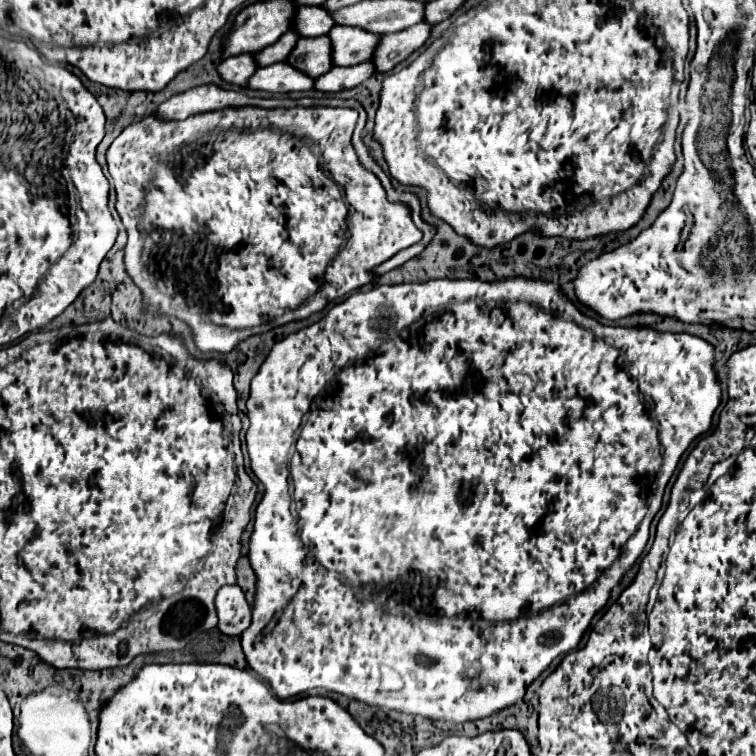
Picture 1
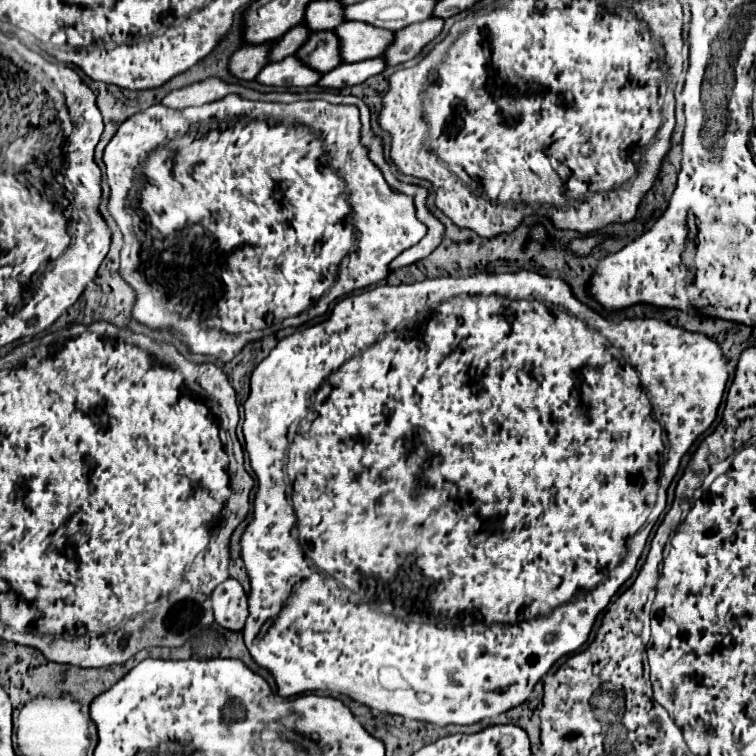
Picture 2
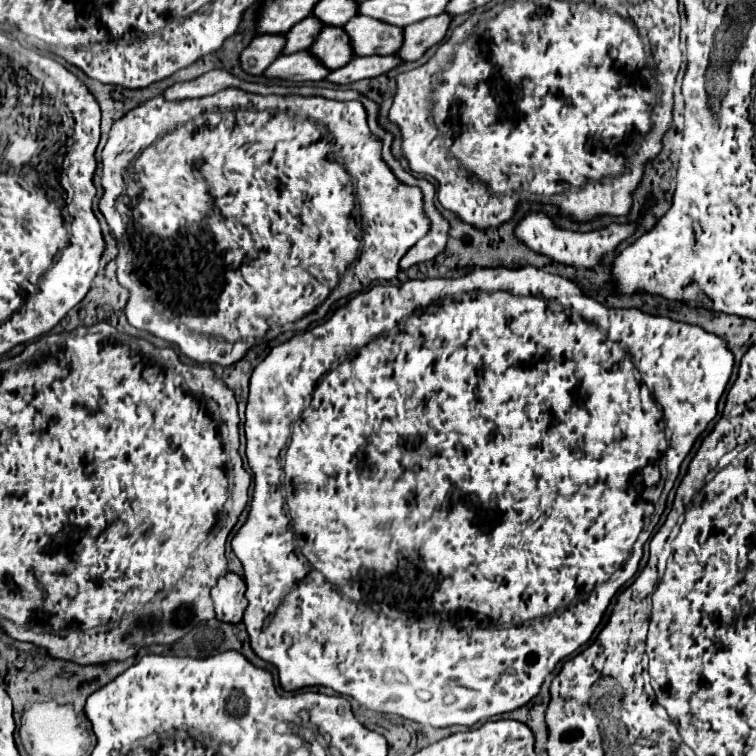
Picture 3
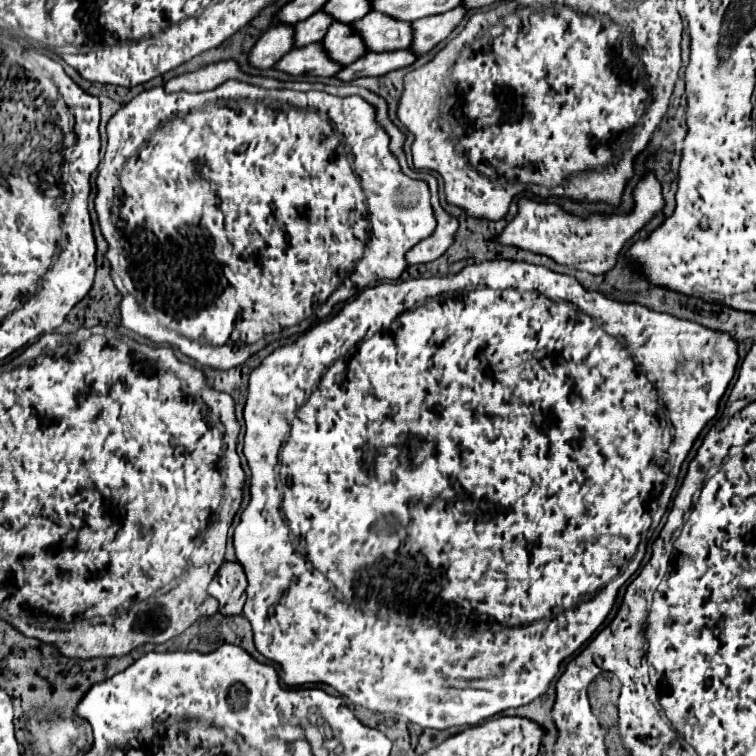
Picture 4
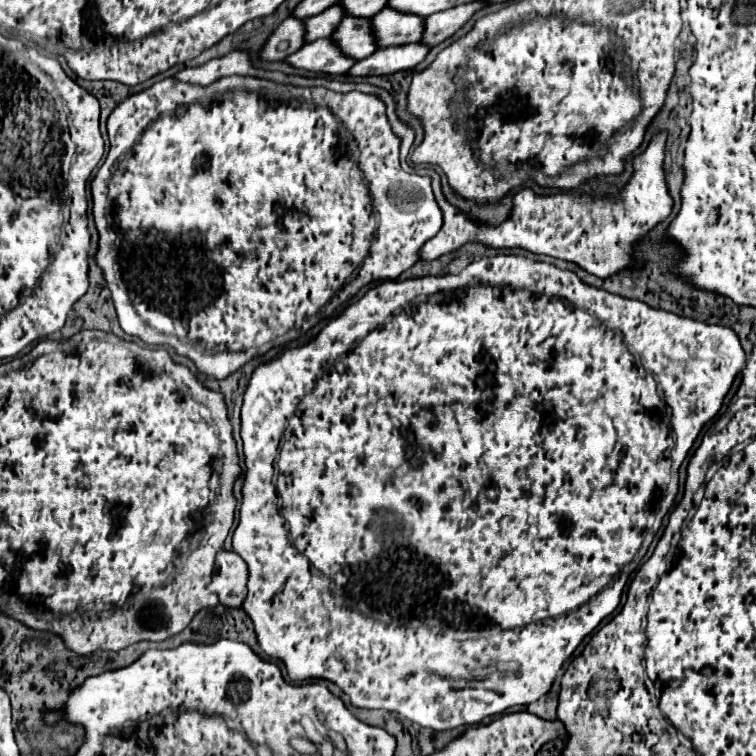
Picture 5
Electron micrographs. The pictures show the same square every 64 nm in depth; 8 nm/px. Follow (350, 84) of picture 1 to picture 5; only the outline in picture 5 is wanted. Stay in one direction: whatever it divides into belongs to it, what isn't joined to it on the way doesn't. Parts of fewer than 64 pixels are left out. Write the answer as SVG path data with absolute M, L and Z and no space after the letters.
M424 42L416 44L402 44L400 48L382 48L376 50L372 56L358 60L348 74L352 76L382 76L382 74L394 74L400 70L410 70L416 64L420 64L426 54L430 52L430 46Z

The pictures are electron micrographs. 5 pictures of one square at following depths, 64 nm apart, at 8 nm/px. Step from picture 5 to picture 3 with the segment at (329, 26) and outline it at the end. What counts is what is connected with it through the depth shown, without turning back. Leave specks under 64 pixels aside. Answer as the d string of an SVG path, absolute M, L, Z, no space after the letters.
M308 16L302 22L298 22L286 34L284 54L292 54L292 52L298 52L298 50L310 48L314 44L316 36L320 34L320 28L324 28L324 24L320 24L320 20L316 20L316 16Z

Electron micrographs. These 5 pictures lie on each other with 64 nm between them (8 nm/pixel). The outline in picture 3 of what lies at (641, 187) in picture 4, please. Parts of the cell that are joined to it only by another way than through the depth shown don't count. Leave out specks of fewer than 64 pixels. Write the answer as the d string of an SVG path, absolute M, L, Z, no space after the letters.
M528 212L514 228L514 236L522 240L528 248L534 252L540 252L560 264L574 266L574 268L598 268L604 264L608 252L616 250L616 246L632 236L636 230L636 224L608 224L600 232L574 232L574 230L564 230L554 224L554 220L546 212Z

